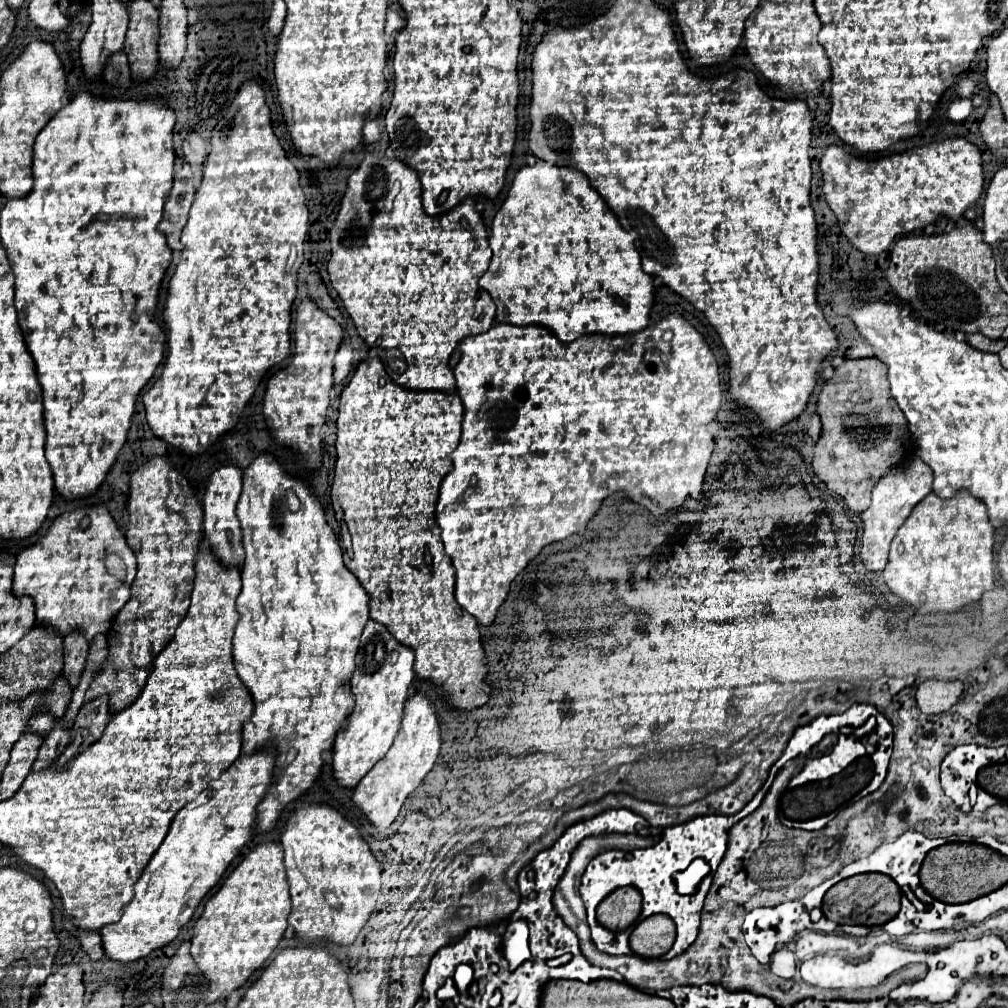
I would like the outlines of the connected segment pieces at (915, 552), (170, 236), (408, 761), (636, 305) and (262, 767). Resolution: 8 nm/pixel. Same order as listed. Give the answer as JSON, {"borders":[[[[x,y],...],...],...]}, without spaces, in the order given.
{"borders":[[[[933,492],[925,496],[899,528],[893,544],[887,568],[883,570],[883,578],[893,594],[911,604],[921,614],[937,614],[937,612],[957,612],[963,606],[981,600],[983,592],[995,588],[993,574],[993,544],[995,530],[989,522],[987,508],[969,492],[957,492],[953,500],[941,500]]],[[[176,157],[174,164],[175,182],[171,196],[165,204],[165,214],[161,220],[161,232],[167,236],[167,244],[171,250],[183,250],[183,244],[179,240],[181,230],[187,224],[189,208],[193,204],[195,186],[193,186],[193,172],[189,164],[183,164],[179,157]]],[[[425,694],[411,696],[405,702],[401,730],[395,736],[393,746],[383,756],[383,760],[379,760],[373,766],[373,770],[365,774],[365,778],[359,782],[359,786],[353,790],[353,796],[351,796],[353,804],[367,816],[367,820],[373,826],[377,826],[377,830],[385,830],[393,824],[407,796],[421,784],[421,780],[433,768],[439,756],[439,746],[441,746],[441,736],[439,736],[435,706],[427,700]]],[[[537,160],[535,166],[521,168],[493,220],[489,246],[493,258],[489,270],[479,280],[479,288],[493,298],[497,322],[517,326],[537,324],[551,330],[561,342],[573,342],[587,334],[623,336],[649,326],[653,278],[643,272],[641,255],[635,248],[635,234],[617,224],[617,218],[605,208],[603,200],[579,172],[553,168],[543,160]]],[[[273,750],[239,756],[219,780],[209,782],[207,790],[177,812],[169,834],[137,880],[135,896],[123,908],[121,920],[101,930],[103,950],[109,960],[119,964],[135,962],[177,938],[205,894],[221,880],[227,866],[251,838],[257,804],[273,780],[273,768]]]]}

